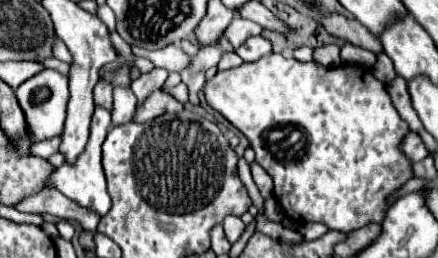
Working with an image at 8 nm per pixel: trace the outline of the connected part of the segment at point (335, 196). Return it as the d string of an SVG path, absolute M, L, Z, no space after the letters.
M270 53L264 55L262 59L254 61L254 63L242 63L236 69L228 69L228 71L218 71L210 81L206 81L204 85L204 95L206 101L212 109L216 109L220 115L224 115L236 129L240 129L248 139L250 139L250 147L256 151L256 161L266 169L266 173L272 177L274 181L274 197L280 203L282 211L286 213L286 217L290 217L296 223L308 223L308 221L318 221L324 223L328 229L334 231L356 231L358 227L366 227L370 223L382 223L382 219L386 217L388 211L388 197L398 191L408 179L412 179L412 161L406 159L406 155L402 155L400 151L400 143L402 139L408 135L408 123L396 113L396 107L392 105L392 99L384 87L382 81L378 81L372 71L368 71L362 65L340 65L340 67L332 67L326 69L322 65L316 63L300 63L294 57L286 59L282 55Z

